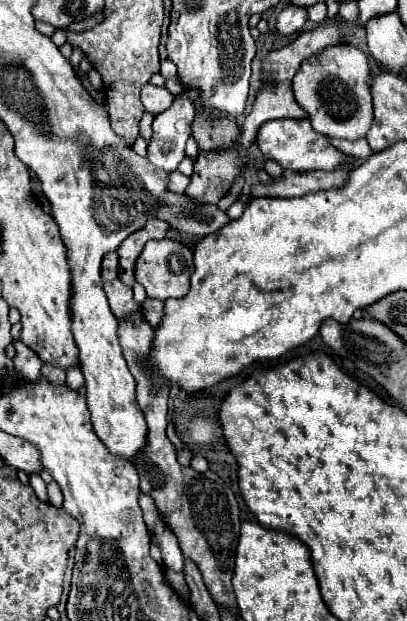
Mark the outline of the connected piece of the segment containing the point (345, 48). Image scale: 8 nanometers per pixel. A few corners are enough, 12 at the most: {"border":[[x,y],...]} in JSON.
{"border":[[351,43],[303,61],[291,85],[317,133],[373,121],[367,57]]}

